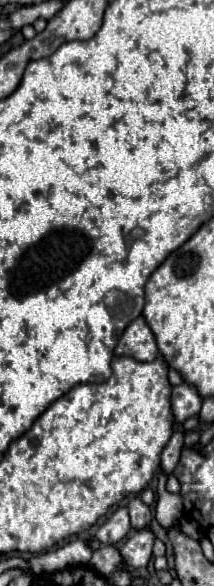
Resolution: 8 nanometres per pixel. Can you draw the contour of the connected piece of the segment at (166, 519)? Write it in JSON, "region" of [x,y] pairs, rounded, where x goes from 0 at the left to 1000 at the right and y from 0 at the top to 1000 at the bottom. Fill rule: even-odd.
{"region":[[[748,805],[738,811],[738,829],[729,845],[729,887],[785,904],[841,881],[850,881],[850,850],[841,843],[794,843],[776,840],[785,812]]]}

